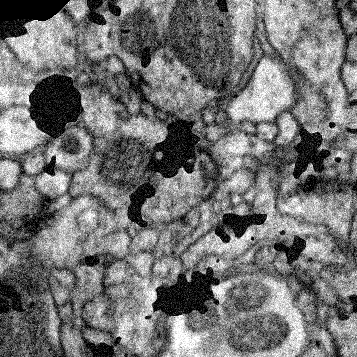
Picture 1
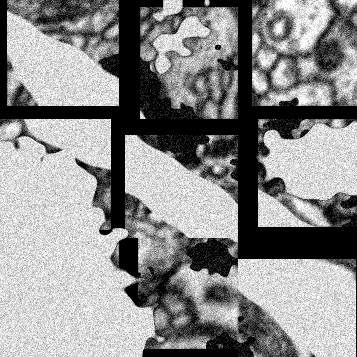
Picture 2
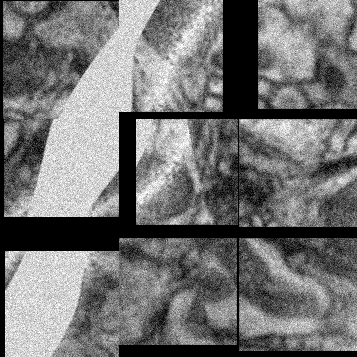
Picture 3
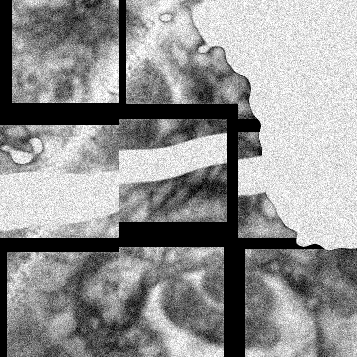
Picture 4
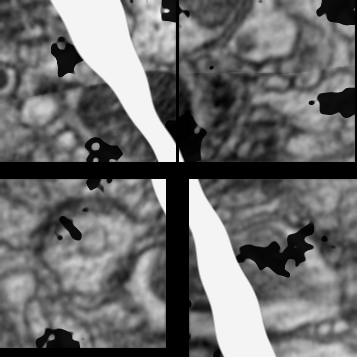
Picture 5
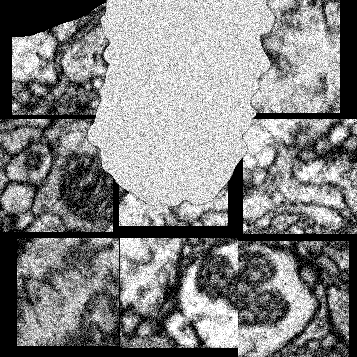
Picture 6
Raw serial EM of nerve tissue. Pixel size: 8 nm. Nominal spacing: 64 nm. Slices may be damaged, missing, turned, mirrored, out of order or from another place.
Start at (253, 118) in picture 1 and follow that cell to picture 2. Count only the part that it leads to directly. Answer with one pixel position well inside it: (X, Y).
(310, 14)

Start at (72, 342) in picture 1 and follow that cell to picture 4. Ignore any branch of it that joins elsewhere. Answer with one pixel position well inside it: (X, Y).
(83, 354)

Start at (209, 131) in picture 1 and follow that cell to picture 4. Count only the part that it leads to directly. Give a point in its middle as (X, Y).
(220, 63)

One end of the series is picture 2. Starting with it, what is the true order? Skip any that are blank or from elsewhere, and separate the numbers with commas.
2, 3, 5, 4, 6, 1

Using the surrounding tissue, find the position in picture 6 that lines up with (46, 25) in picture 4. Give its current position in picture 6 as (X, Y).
(30, 95)

